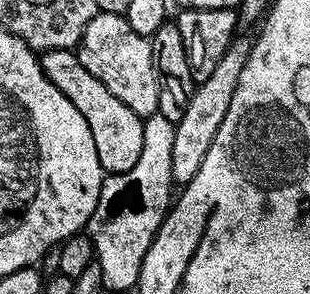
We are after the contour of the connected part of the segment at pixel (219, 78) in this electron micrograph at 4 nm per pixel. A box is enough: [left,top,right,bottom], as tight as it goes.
[171,38,251,185]

